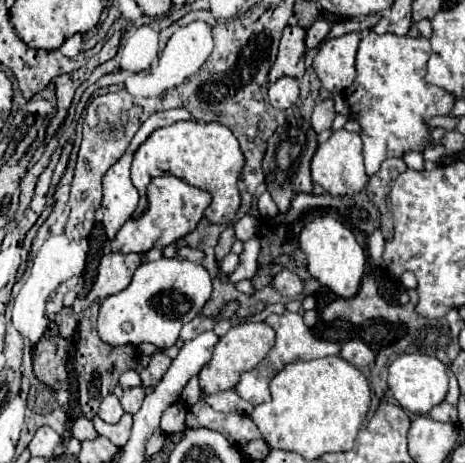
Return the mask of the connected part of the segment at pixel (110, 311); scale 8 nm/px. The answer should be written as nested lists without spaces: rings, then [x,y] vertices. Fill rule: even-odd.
[[[177,258],[143,262],[125,290],[107,296],[101,302],[97,320],[99,338],[111,346],[139,346],[143,342],[151,342],[155,346],[169,348],[177,342],[183,324],[193,320],[209,298],[211,276],[201,264]],[[181,304],[187,306],[185,312],[177,312],[177,306]]]

